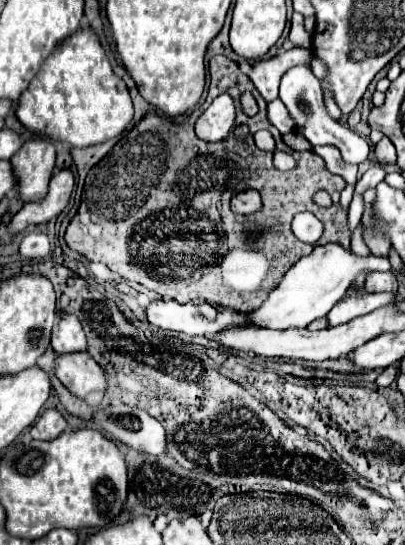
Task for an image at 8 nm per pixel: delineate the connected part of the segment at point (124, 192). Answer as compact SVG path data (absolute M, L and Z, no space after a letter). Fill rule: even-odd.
M223 55L211 57L209 75L211 87L205 103L183 123L173 123L155 111L149 111L89 171L81 207L65 233L65 241L73 251L85 255L89 261L101 263L107 253L111 253L115 261L123 261L123 237L127 237L127 241L135 241L135 245L131 245L131 253L151 269L151 277L155 277L155 281L175 281L175 301L179 303L187 303L187 277L195 277L199 269L215 269L215 265L229 255L231 245L235 249L235 245L243 245L243 241L247 241L243 223L271 225L273 231L265 231L259 237L257 249L261 253L279 253L279 261L287 261L289 267L303 255L309 255L315 247L295 239L291 231L291 219L299 211L311 211L323 223L325 231L317 245L341 243L343 247L349 247L351 239L347 211L339 207L339 195L345 189L345 179L331 175L317 153L293 151L283 143L281 133L267 121L265 99L259 95L251 79L239 71L235 61ZM243 91L251 91L257 99L259 113L255 117L247 117L241 109L239 95ZM219 93L229 93L233 97L237 121L249 125L249 137L235 139L229 135L223 141L209 143L195 135L195 119ZM259 129L271 131L277 149L289 151L295 157L295 169L281 173L273 167L273 153L257 149L253 141L253 133ZM245 187L261 193L263 207L257 215L235 215L229 209L231 197L245 191ZM319 189L325 189L333 197L333 207L323 209L313 203L313 193Z

